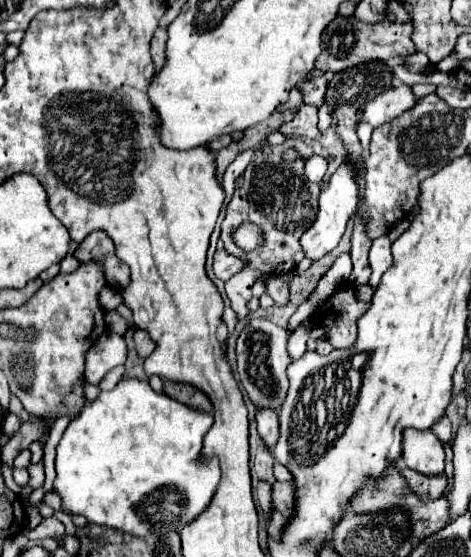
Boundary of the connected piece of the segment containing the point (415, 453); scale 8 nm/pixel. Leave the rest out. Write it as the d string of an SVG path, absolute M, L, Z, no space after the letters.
M405 429L403 431L403 453L401 461L405 467L415 469L423 475L435 475L443 471L443 445L435 437L431 429L419 431L419 429Z

